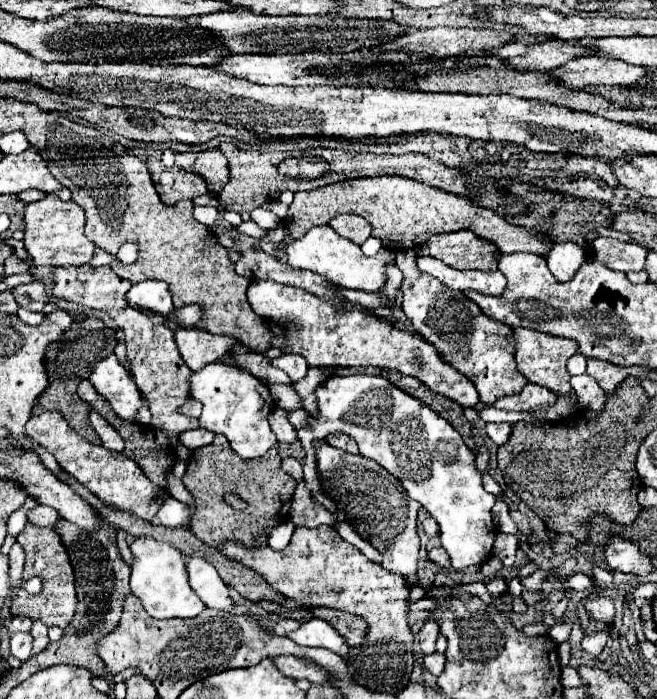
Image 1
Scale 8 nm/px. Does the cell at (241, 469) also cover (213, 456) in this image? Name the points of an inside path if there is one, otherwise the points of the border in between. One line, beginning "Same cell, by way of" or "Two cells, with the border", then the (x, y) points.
Same cell, by way of (229, 457)

